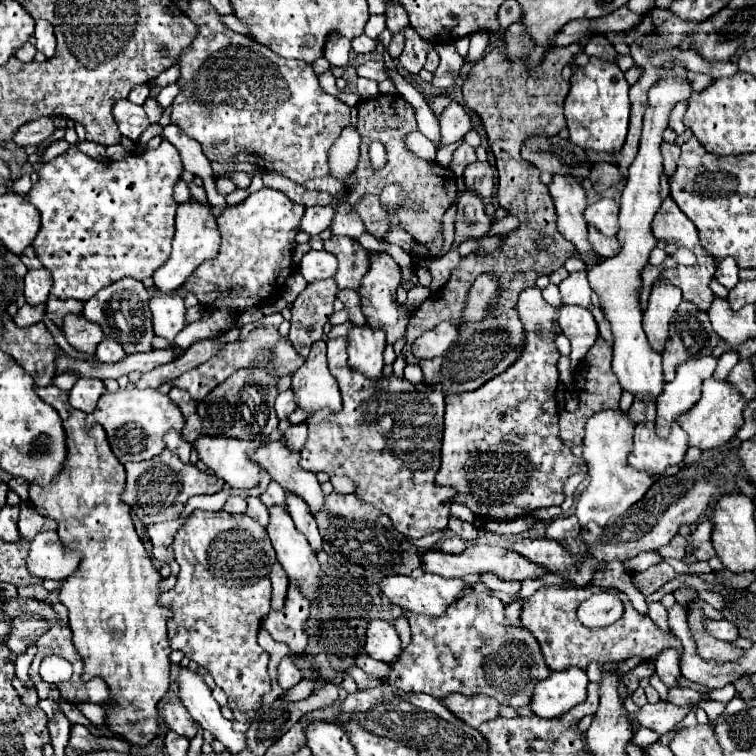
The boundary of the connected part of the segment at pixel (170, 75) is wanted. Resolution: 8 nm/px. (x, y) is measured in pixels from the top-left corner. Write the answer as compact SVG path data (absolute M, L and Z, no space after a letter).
M172 66L172 68L168 68L168 70L164 70L160 76L156 76L156 80L152 80L150 84L154 84L154 86L158 86L158 88L164 88L164 86L168 86L168 84L174 84L176 80L178 80L178 66Z

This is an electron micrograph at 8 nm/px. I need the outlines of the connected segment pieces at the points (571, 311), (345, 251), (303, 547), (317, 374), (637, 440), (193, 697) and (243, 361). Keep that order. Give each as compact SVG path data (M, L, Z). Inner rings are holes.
M562 306L558 314L558 324L562 332L570 338L572 354L570 354L571 370L576 369L576 364L588 354L588 350L598 340L598 324L592 316L592 312L584 306Z
M332 236L324 240L324 250L338 258L338 272L334 276L340 290L360 290L360 280L370 268L370 252L348 236Z
M280 506L270 508L270 524L268 524L266 530L268 530L268 536L270 536L272 548L276 550L276 558L282 564L282 568L286 570L290 582L294 582L300 588L300 592L308 598L308 602L314 602L316 590L320 586L320 564L318 564L316 554L312 552L308 540L304 536L300 536L300 532L296 530L290 514Z
M324 340L312 344L306 364L292 376L292 392L296 396L296 406L304 410L308 418L320 410L340 412L340 390L326 364Z
M640 424L634 430L634 450L628 464L636 470L664 474L666 468L682 464L688 450L686 432L674 424L668 438L658 438L654 424Z
M180 668L178 688L180 698L188 708L190 716L204 730L208 730L216 740L220 740L232 754L238 754L246 748L246 736L242 732L236 732L232 728L232 720L226 720L220 714L220 706L216 704L216 700L210 694L210 688L198 674L190 672L188 668Z
M258 326L244 340L236 340L236 342L228 344L218 356L210 358L208 362L200 364L198 368L184 372L184 376L178 376L176 380L172 380L172 386L188 390L192 400L202 400L210 390L214 390L232 372L236 372L240 368L266 368L266 372L272 372L276 378L280 378L286 374L294 374L302 364L304 364L304 356L300 356L296 352L296 348L292 348L292 342L288 338L282 338L282 334L278 332L276 326Z

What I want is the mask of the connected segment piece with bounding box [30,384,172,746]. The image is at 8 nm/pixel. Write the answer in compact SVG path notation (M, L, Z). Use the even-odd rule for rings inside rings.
M54 384L46 386L46 390L36 388L36 394L58 410L68 436L68 460L64 464L64 470L48 488L32 484L30 502L34 504L40 516L48 516L58 522L60 542L66 548L82 554L76 572L60 584L60 602L68 608L68 626L74 634L72 642L84 660L82 678L90 680L94 676L100 676L108 684L112 692L112 704L106 710L108 728L114 734L124 736L134 746L148 744L158 734L156 704L164 698L170 686L172 648L166 636L166 620L170 616L170 610L158 604L158 582L162 578L152 566L148 552L134 530L128 504L120 500L126 482L126 472L124 466L112 454L104 428L100 425L86 428L86 414L74 410L68 404L68 394L58 390Z

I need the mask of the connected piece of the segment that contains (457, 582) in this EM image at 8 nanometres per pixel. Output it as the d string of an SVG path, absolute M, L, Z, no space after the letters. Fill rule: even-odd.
M424 574L420 578L388 576L380 582L380 588L392 604L406 612L444 616L448 606L462 596L468 584L462 578L446 580L438 574Z

